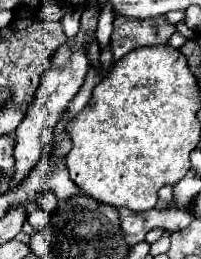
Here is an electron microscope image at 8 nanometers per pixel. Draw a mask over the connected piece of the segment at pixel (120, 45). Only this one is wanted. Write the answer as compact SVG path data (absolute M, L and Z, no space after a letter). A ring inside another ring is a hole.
M164 16L146 18L146 22L130 22L130 18L114 18L110 52L116 62L124 54L136 48L166 44L166 40L172 34L174 34L174 24L168 24Z

